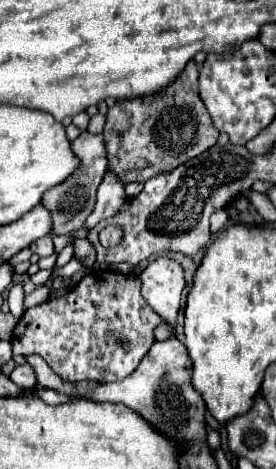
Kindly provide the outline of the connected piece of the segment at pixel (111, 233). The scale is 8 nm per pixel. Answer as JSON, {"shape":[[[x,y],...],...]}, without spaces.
{"shape":[[[113,223],[100,231],[99,240],[104,247],[113,247],[120,243],[122,236],[121,227]]]}

